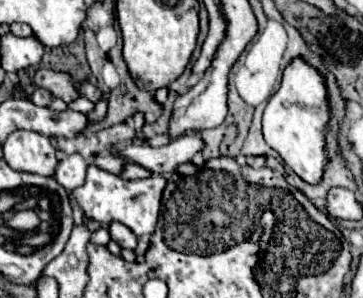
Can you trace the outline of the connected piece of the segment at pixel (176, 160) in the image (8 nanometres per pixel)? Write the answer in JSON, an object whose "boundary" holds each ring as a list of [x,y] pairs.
{"boundary":[[[190,132],[160,148],[138,146],[138,144],[132,144],[132,146],[118,144],[112,150],[118,150],[128,160],[152,170],[154,174],[164,174],[164,172],[174,172],[180,164],[190,162],[194,154],[200,152],[202,148],[204,148],[204,140],[198,136],[198,132]]]}

